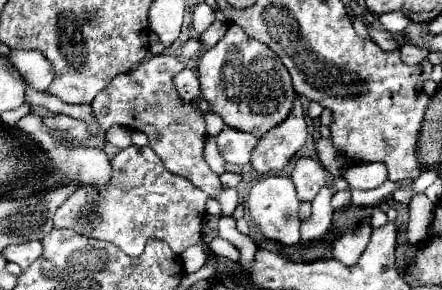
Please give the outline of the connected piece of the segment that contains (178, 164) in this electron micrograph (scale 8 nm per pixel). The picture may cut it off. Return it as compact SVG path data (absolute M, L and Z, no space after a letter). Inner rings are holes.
M154 55L146 61L142 61L138 67L134 67L130 73L118 75L116 79L112 79L112 83L100 91L100 95L96 95L96 99L92 101L92 109L94 115L98 119L100 131L94 137L84 121L66 117L66 115L56 115L56 117L46 117L46 125L52 129L60 129L64 137L68 137L72 143L84 143L90 147L98 147L104 149L106 141L104 141L104 133L112 127L112 125L122 125L126 129L136 129L148 135L150 139L150 147L154 149L154 153L162 159L164 167L180 177L190 179L200 191L204 191L210 199L218 199L218 195L222 193L222 183L218 179L218 175L214 171L210 171L204 163L202 157L202 147L204 147L204 119L202 115L198 115L190 103L184 103L178 93L174 91L172 85L172 77L176 73L180 73L186 65L182 61L178 61L176 57L170 55Z

